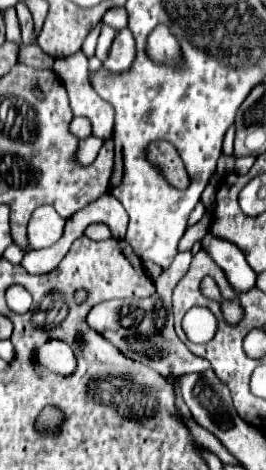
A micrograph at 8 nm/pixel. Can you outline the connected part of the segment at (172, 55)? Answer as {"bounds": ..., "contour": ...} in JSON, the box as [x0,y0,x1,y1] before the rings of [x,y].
{"bounds":[147,26,179,62],"contour":[[[157,26],[149,34],[147,48],[147,54],[151,54],[155,62],[179,62],[179,46],[175,42],[175,36],[167,30],[167,26]]]}

